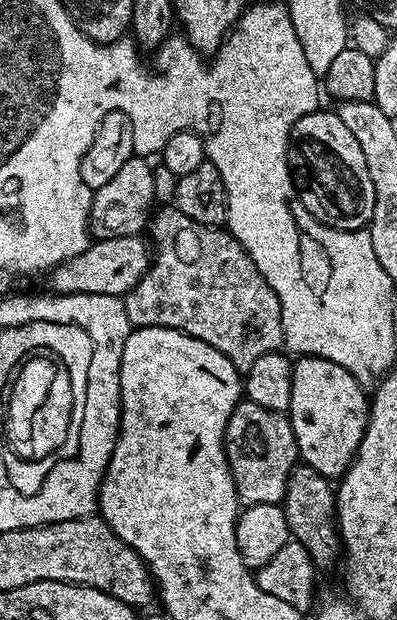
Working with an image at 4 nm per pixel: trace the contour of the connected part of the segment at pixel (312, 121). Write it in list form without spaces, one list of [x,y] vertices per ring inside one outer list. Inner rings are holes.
[[[319,109],[300,117],[290,130],[290,144],[286,150],[286,160],[290,163],[290,175],[294,178],[294,188],[298,190],[298,200],[324,225],[335,227],[338,231],[361,231],[369,228],[376,193],[372,189],[372,177],[368,177],[368,164],[360,149],[360,141],[352,137],[340,121],[337,110]]]

